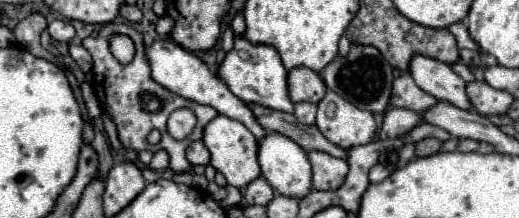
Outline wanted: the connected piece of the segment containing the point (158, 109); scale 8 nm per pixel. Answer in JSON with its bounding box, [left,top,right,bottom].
[83,23,217,173]

